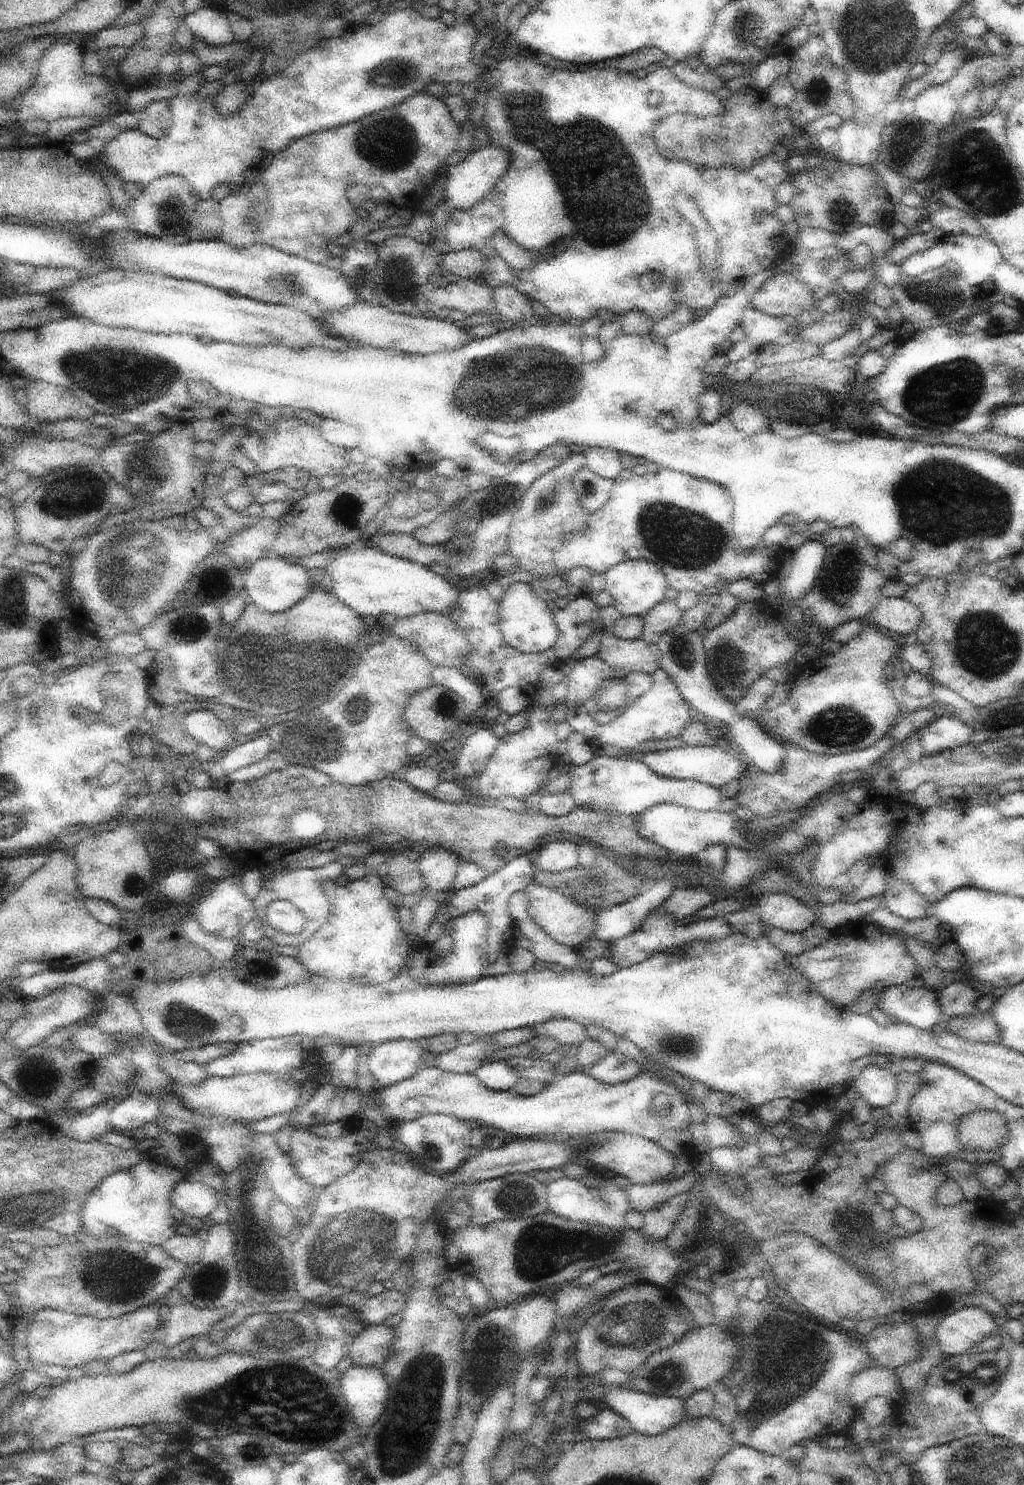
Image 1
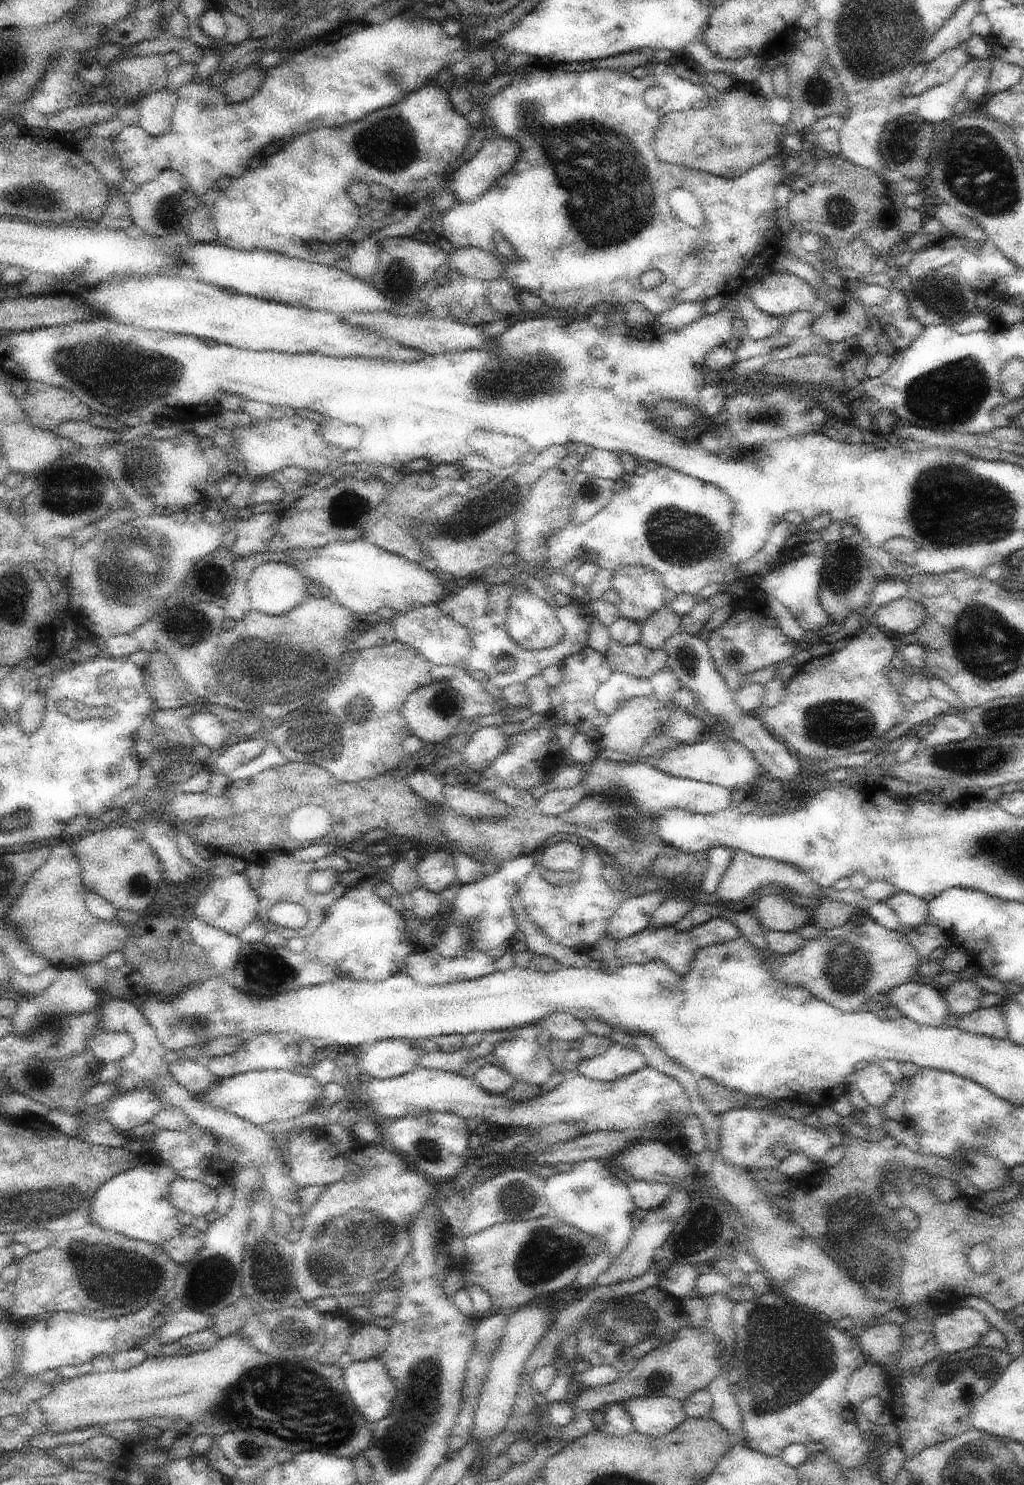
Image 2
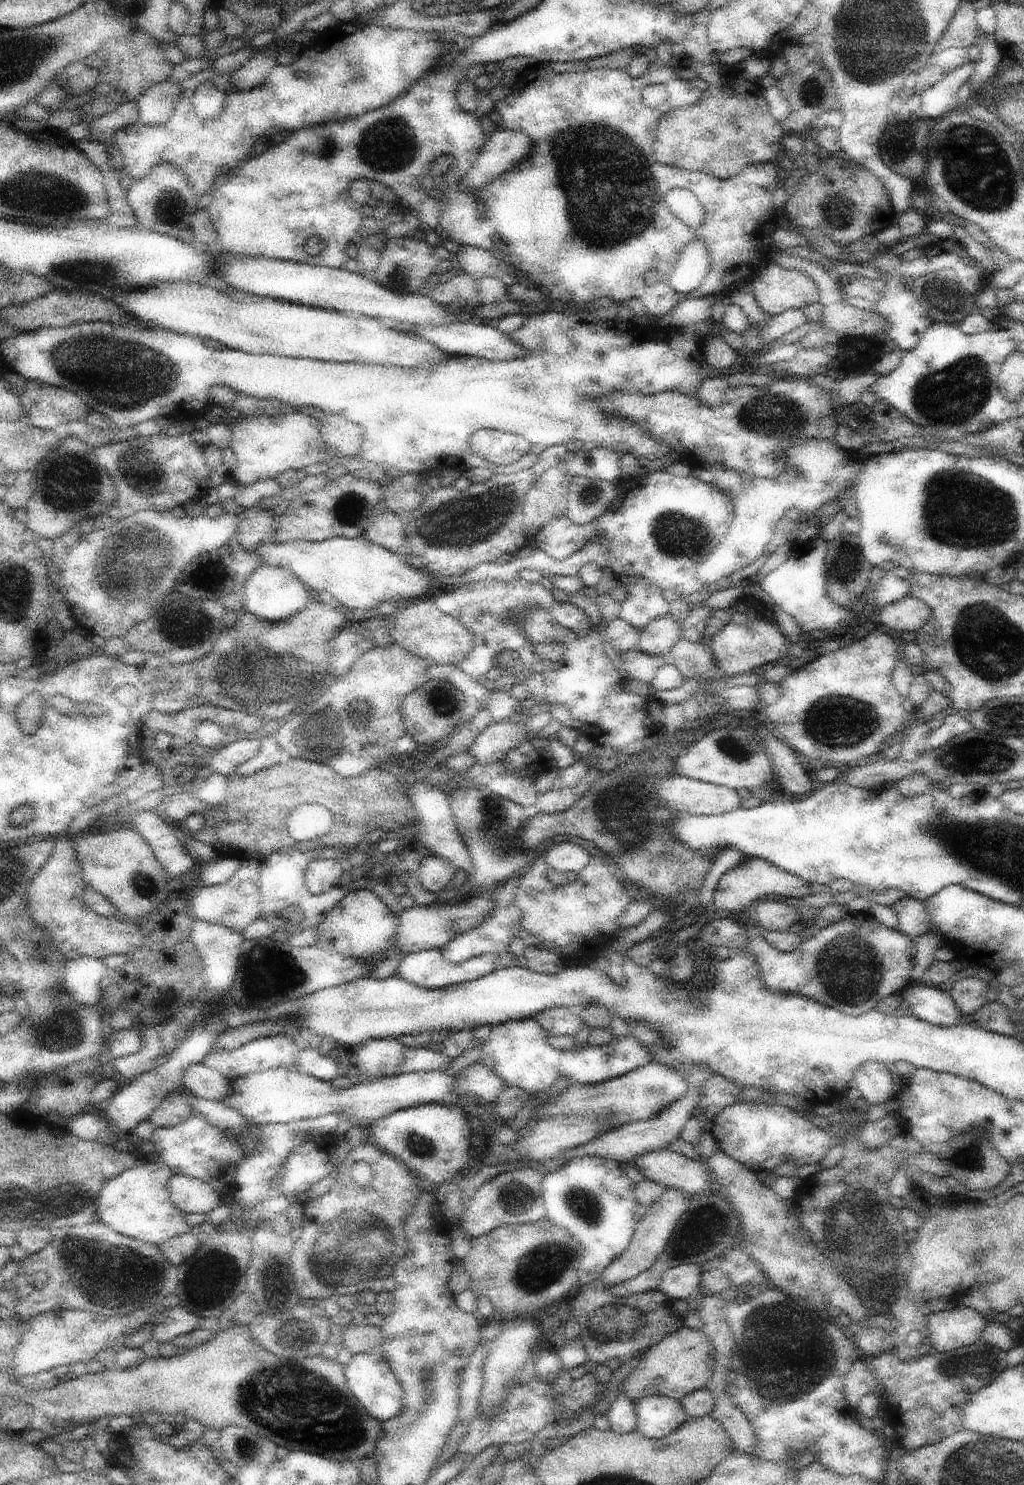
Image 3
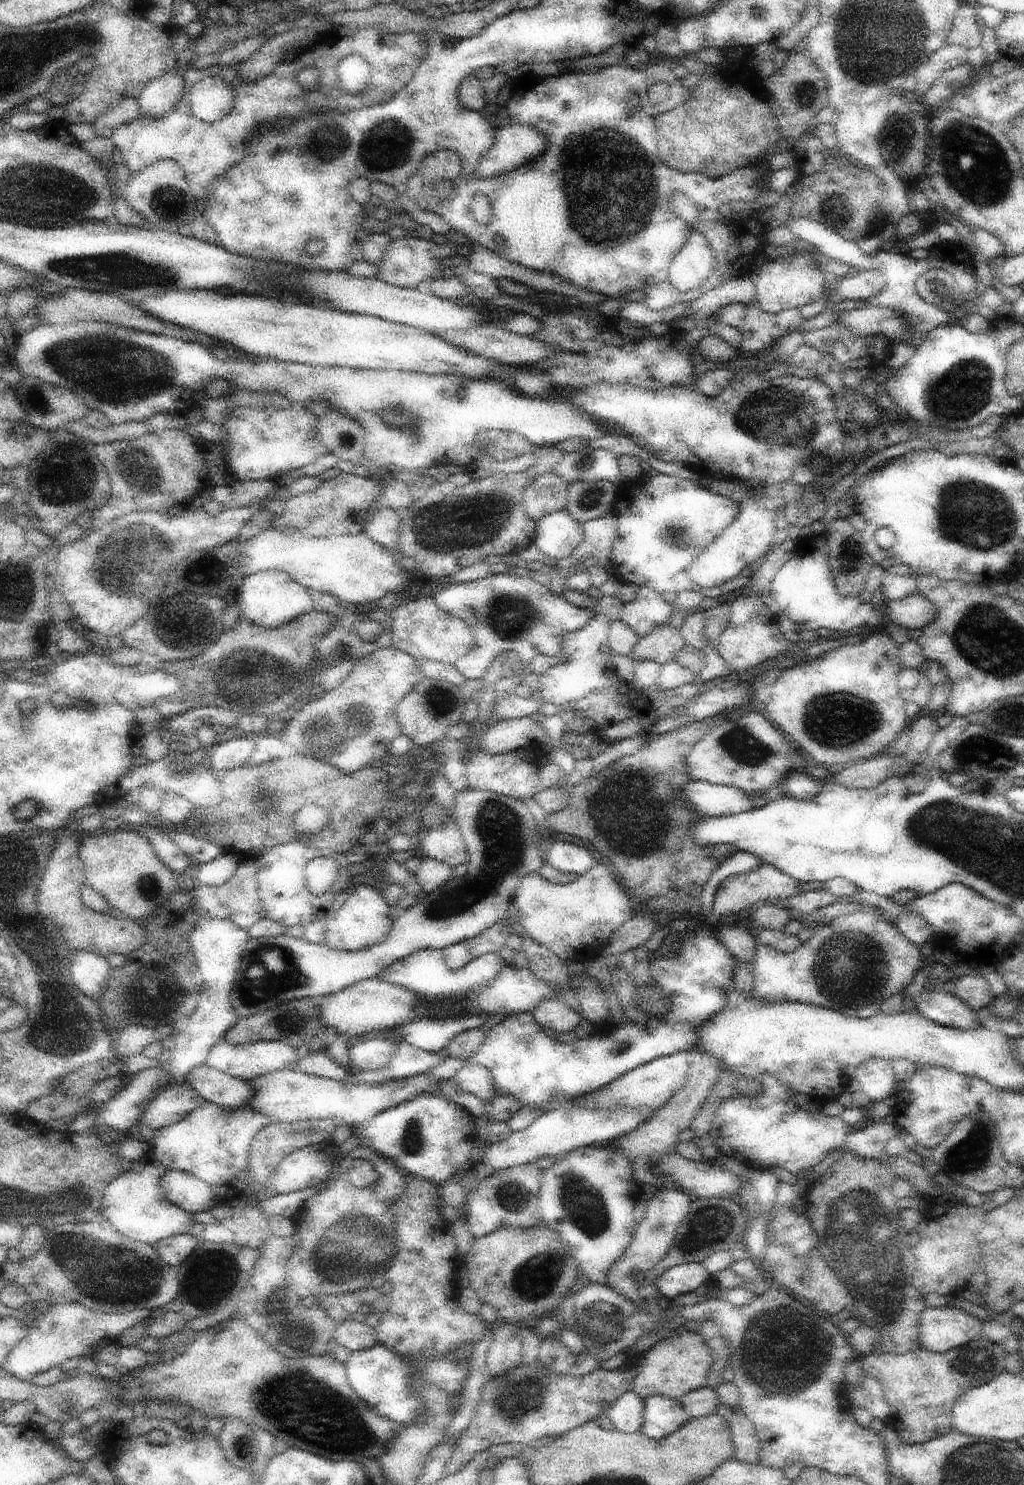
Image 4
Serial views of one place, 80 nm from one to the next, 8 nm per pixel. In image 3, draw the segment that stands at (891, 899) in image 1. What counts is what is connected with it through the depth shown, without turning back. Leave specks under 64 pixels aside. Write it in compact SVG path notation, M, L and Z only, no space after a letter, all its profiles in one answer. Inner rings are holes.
M906 895L893 904L893 909L897 914L897 929L913 940L932 929L931 918L923 901Z

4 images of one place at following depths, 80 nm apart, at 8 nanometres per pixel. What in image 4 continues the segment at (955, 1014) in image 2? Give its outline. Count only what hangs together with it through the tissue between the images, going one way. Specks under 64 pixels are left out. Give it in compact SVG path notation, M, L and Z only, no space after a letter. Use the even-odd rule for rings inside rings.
M981 974L977 976L964 975L963 977L958 977L950 985L950 990L973 1011L988 1006L994 998L988 981Z

